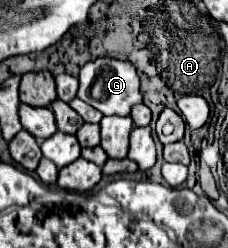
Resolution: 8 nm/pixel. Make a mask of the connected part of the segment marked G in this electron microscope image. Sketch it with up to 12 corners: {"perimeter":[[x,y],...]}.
{"perimeter":[[114,58],[82,66],[78,98],[128,116],[142,102],[136,68]]}

